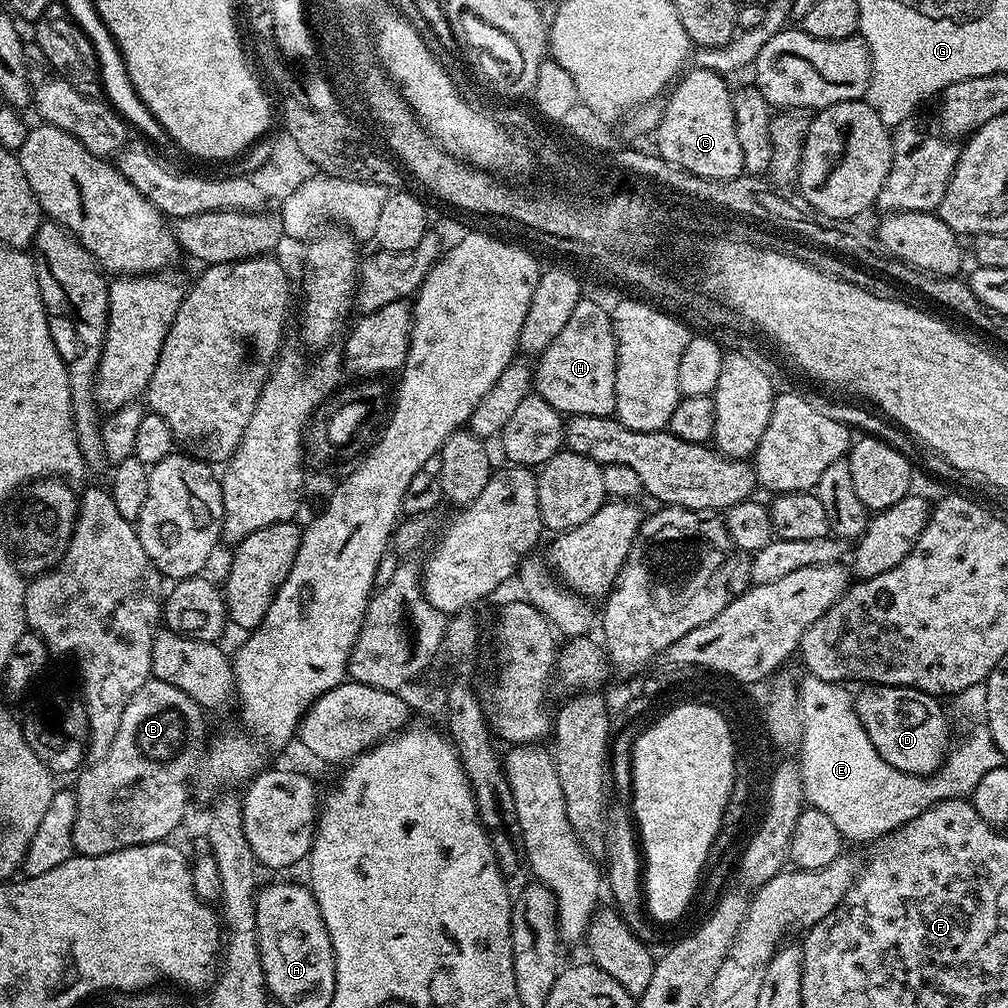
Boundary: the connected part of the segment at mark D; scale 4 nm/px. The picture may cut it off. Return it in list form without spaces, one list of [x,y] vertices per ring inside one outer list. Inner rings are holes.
[[[873,684],[864,686],[860,693],[857,691],[854,699],[856,713],[866,734],[870,734],[870,742],[874,742],[874,750],[878,750],[878,754],[882,754],[882,758],[890,762],[890,766],[902,770],[907,776],[925,778],[940,771],[950,745],[948,745],[948,720],[944,717],[943,706],[940,705],[943,703],[937,697],[917,688],[903,688],[893,684]]]

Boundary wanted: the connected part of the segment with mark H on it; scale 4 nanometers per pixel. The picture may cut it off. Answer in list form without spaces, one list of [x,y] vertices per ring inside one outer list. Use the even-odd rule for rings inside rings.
[[[582,298],[578,306],[574,306],[574,314],[562,326],[558,338],[546,346],[534,364],[534,392],[541,396],[554,410],[569,416],[612,416],[616,410],[616,335],[612,329],[612,317],[609,309],[603,308],[596,300]]]

